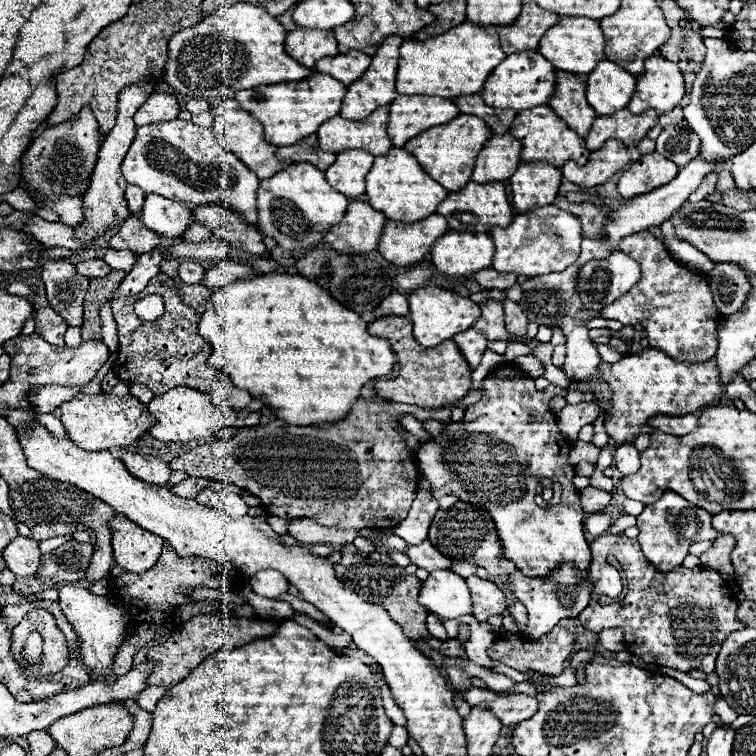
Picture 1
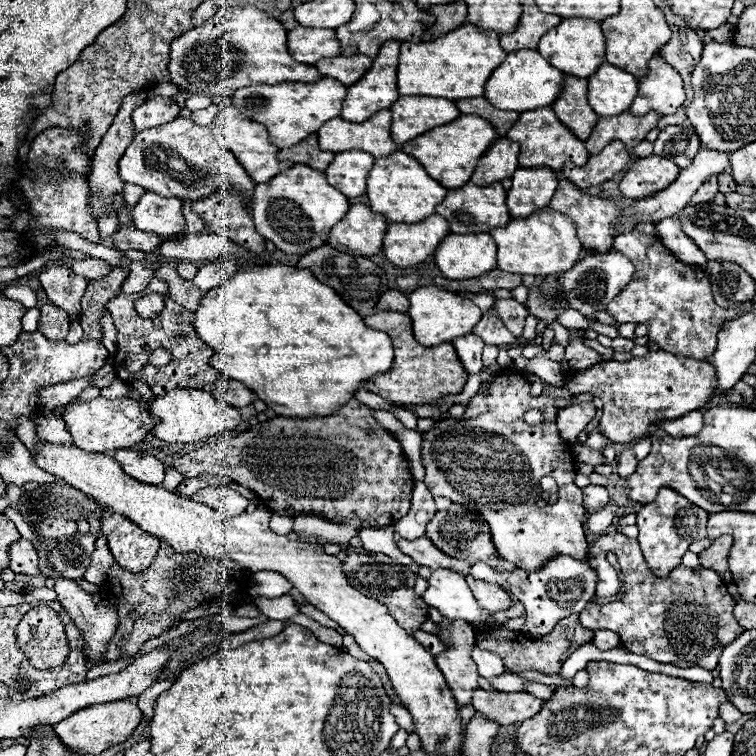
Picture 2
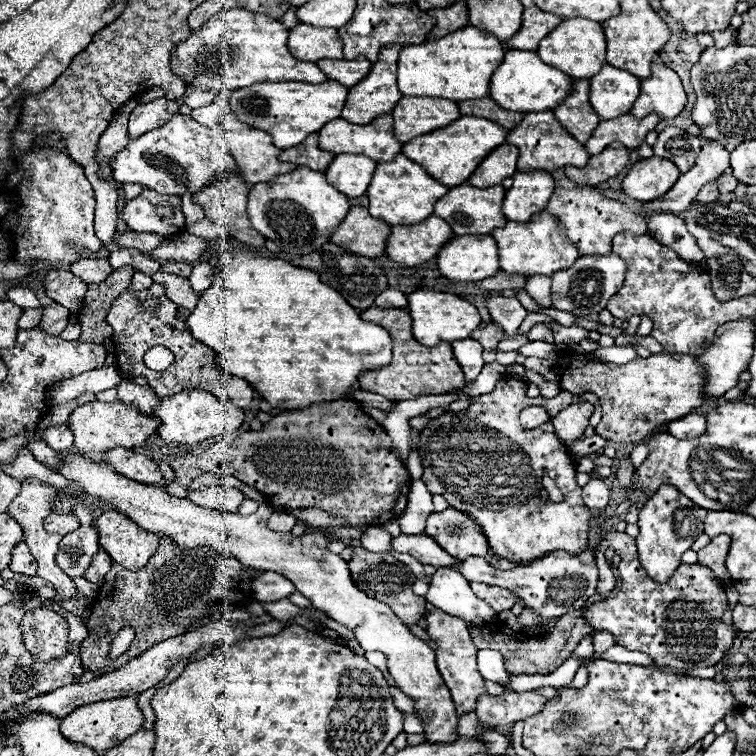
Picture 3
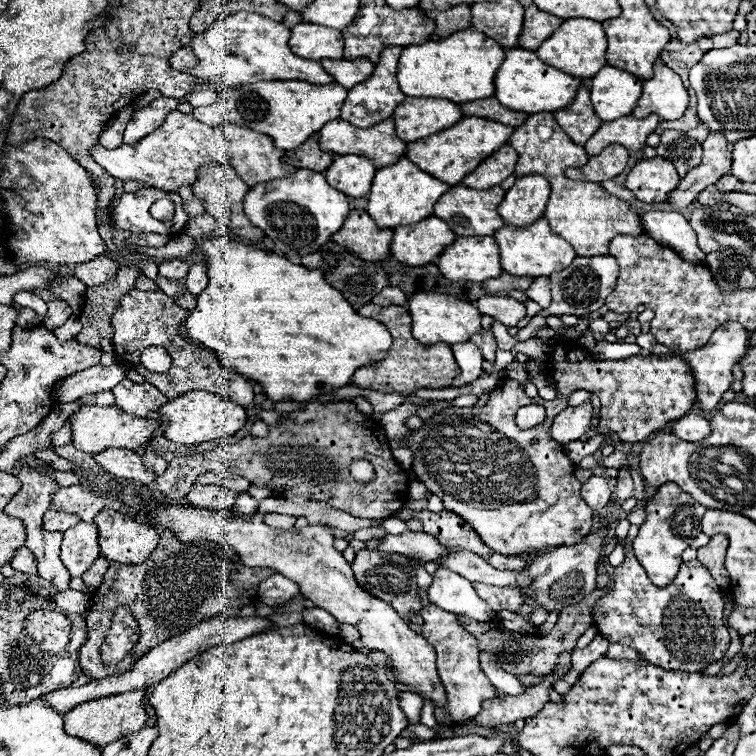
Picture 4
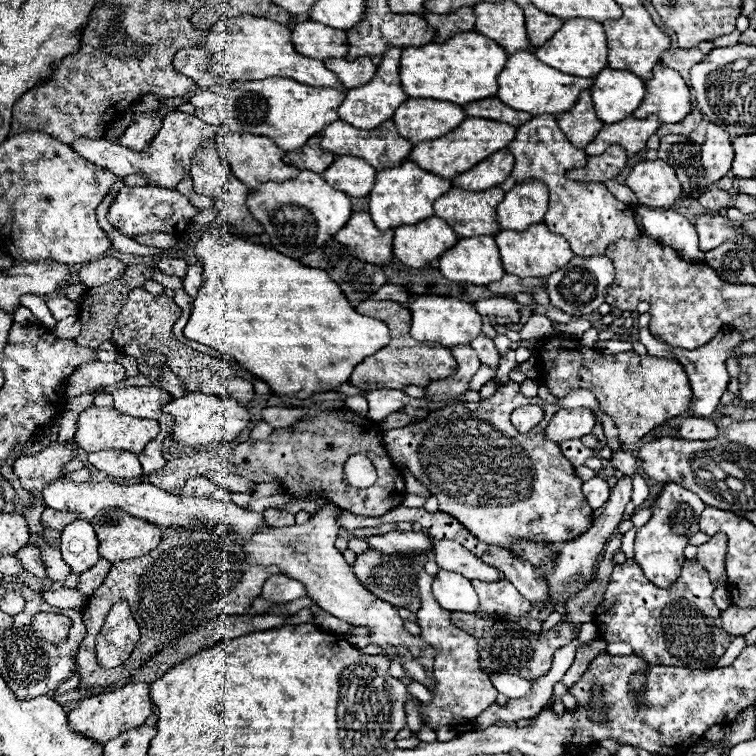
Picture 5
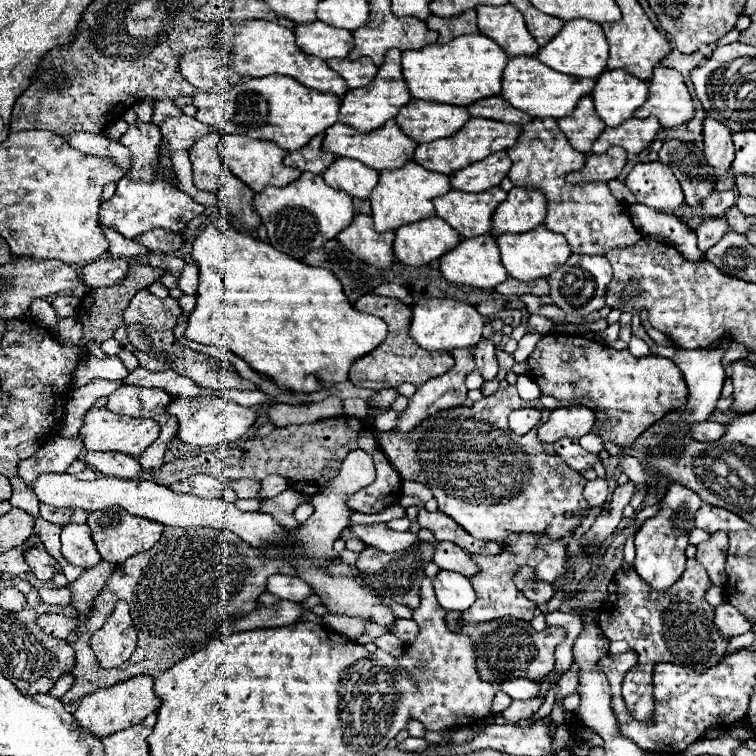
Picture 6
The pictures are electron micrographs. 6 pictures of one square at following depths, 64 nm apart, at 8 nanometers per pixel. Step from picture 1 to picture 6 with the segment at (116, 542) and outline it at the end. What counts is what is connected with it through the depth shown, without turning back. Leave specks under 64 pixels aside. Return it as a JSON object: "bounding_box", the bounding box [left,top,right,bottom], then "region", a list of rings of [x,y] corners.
{"bounding_box":[88,506,164,564],"region":[[[112,506],[112,508],[92,512],[88,516],[88,526],[92,530],[92,538],[96,542],[98,552],[102,554],[104,560],[108,560],[112,564],[118,564],[118,562],[122,562],[130,556],[136,556],[140,552],[150,550],[160,540],[160,534],[162,534],[162,528],[164,528],[162,524],[156,524],[152,520],[132,516],[132,514],[124,512],[124,508],[120,508],[120,506]]]}

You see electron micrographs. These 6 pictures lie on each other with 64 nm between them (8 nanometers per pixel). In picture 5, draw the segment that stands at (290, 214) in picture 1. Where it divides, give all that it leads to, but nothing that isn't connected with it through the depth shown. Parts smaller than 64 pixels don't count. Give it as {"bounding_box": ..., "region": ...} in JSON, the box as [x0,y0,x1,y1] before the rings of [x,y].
{"bounding_box":[246,170,352,260],"region":[[[300,170],[296,178],[290,178],[286,182],[266,182],[260,188],[252,190],[248,194],[246,206],[256,222],[264,226],[264,230],[270,234],[272,248],[298,260],[316,248],[320,248],[324,242],[328,242],[340,228],[346,226],[352,208],[350,198],[334,190],[322,174]]]}

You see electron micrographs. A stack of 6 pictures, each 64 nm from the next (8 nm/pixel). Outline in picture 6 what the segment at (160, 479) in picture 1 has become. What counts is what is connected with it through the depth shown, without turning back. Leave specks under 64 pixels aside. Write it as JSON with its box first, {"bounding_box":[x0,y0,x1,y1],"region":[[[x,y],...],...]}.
{"bounding_box":[84,452,140,478],"region":[[[88,452],[84,460],[94,470],[112,478],[136,478],[140,472],[138,460],[120,452]]]}

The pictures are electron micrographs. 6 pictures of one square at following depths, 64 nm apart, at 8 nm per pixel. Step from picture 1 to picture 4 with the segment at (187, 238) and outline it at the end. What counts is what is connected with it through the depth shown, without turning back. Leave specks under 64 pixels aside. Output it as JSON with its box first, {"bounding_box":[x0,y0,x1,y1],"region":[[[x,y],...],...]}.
{"bounding_box":[178,186,204,218],"region":[[[182,186],[182,188],[178,190],[178,194],[182,196],[184,210],[188,212],[188,216],[190,216],[190,218],[196,218],[196,216],[204,214],[204,206],[202,206],[202,202],[200,202],[200,200],[196,200],[196,198],[194,198],[194,194],[192,194],[192,188],[190,188],[190,186]]]}

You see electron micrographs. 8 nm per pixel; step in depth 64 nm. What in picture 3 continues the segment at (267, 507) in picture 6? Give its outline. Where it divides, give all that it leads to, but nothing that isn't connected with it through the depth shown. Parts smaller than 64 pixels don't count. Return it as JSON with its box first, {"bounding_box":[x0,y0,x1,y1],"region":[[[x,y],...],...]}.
{"bounding_box":[268,512,296,532],"region":[[[274,512],[268,520],[268,526],[278,530],[278,532],[290,532],[296,524],[296,516],[292,514],[282,514],[282,512]]]}

